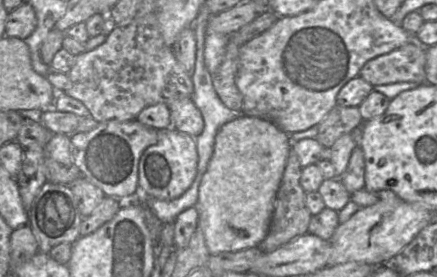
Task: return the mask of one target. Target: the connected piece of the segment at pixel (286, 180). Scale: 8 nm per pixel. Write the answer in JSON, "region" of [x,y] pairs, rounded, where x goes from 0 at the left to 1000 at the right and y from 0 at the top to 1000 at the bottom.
{"region":[[[666,527],[629,718],[616,838],[588,888],[618,910],[705,841],[712,765],[698,736],[700,693],[686,668],[691,599]]]}

